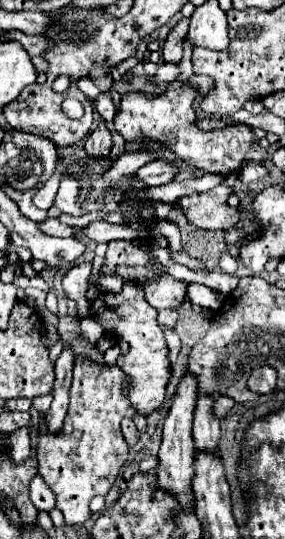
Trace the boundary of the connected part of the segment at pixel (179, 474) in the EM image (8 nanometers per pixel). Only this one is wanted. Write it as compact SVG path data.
M185 373L177 385L177 393L173 399L173 405L165 417L163 423L163 443L159 449L159 465L157 465L157 483L161 489L175 493L181 507L189 509L193 501L193 491L191 491L191 479L195 475L193 471L193 459L195 459L195 443L191 437L191 427L193 427L193 411L199 395L199 385L191 373Z

